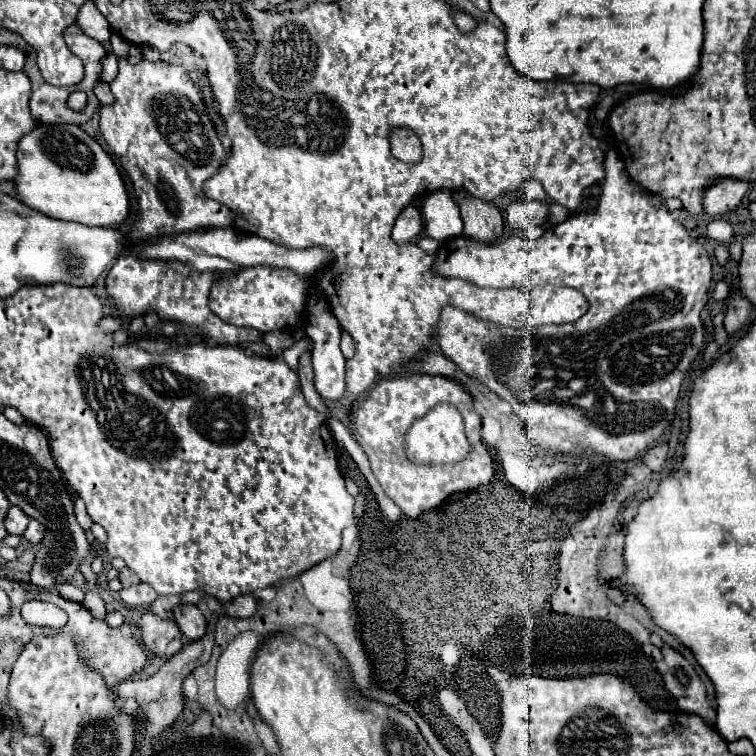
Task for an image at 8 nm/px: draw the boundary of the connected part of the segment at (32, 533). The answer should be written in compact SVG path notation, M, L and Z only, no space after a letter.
M31 520L23 534L23 538L27 538L31 544L39 544L43 540L43 536L45 536L45 528L37 520Z

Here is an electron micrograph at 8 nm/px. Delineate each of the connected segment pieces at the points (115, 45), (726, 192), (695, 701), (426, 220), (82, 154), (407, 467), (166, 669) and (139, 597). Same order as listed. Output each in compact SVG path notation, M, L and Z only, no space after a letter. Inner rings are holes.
M113 34L109 42L111 42L111 48L113 48L113 54L115 54L117 58L121 58L121 56L127 56L127 48L129 48L129 42L127 42L127 40L123 40L121 36Z
M721 180L719 184L713 184L703 196L705 212L709 216L721 216L735 210L741 204L747 190L749 184L737 180Z
M663 646L663 658L667 664L667 674L663 676L667 692L675 698L677 706L685 714L697 714L705 724L715 724L715 710L711 708L705 686L695 674L693 666L673 648Z
M449 190L433 192L421 210L423 228L433 240L449 240L461 234L463 220L459 216L459 206Z
M39 124L33 132L25 134L19 142L17 150L19 160L19 176L15 180L15 190L21 196L21 200L59 220L79 222L85 226L119 226L129 216L129 194L125 188L125 182L111 160L111 156L97 144L95 138L85 134L75 124Z
M411 374L411 376L395 376L379 380L371 390L369 396L359 402L355 417L355 438L363 450L367 450L373 474L377 476L379 484L387 492L387 496L403 510L405 516L417 518L427 508L439 506L447 496L455 492L465 492L477 488L481 484L489 484L493 476L493 460L481 442L481 418L473 408L473 398L453 380L443 376L431 374ZM435 404L453 404L465 420L467 438L471 444L471 452L467 460L459 464L445 464L445 466L417 466L407 462L403 450L403 436L407 428Z
M207 632L207 636L203 640L195 640L189 642L179 654L175 654L169 662L163 664L163 668L153 674L151 678L145 680L125 680L117 686L117 698L119 700L137 700L139 710L143 714L145 720L145 730L141 732L147 740L153 740L155 736L159 736L163 730L171 728L175 724L175 720L183 714L183 706L185 706L185 696L183 696L183 680L201 664L205 664L211 658L211 648L213 648L213 632Z
M141 582L137 586L131 586L131 588L121 590L119 596L131 608L149 608L153 604L153 600L157 598L157 592L149 584L143 584Z

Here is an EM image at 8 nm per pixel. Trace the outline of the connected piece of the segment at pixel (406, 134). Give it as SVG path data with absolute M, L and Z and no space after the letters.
M395 128L391 132L391 154L401 162L419 162L423 156L419 138L407 128Z

